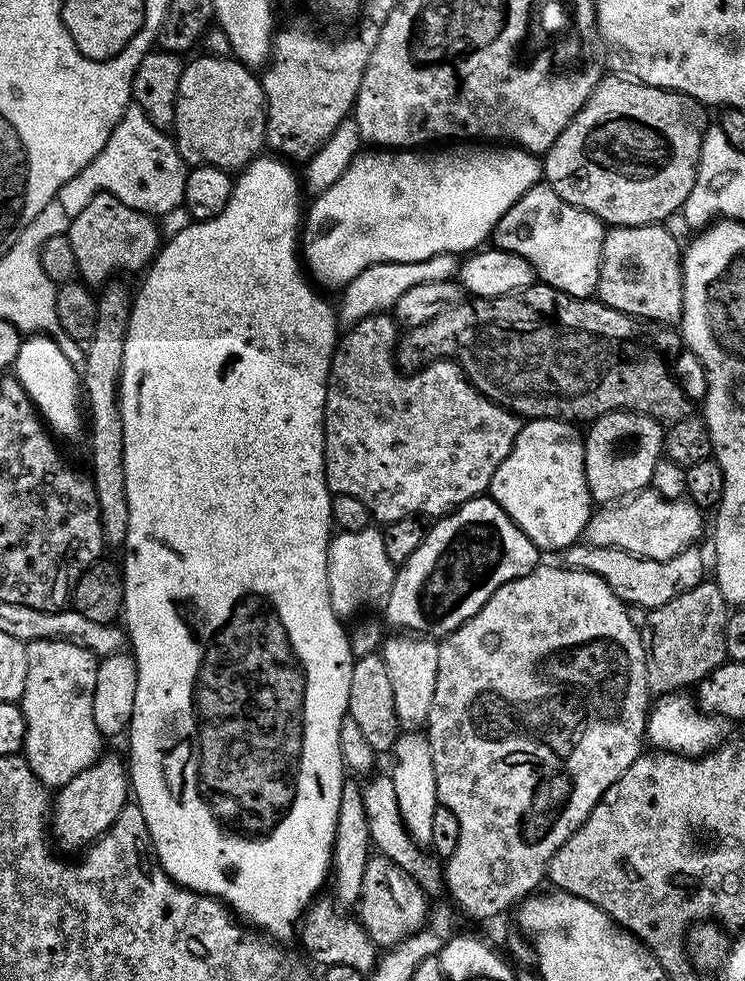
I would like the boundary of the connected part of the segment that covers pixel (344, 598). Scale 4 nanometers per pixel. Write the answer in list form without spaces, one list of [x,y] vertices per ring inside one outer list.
[[[369,526],[357,532],[337,531],[328,542],[328,593],[337,616],[347,618],[375,600],[383,601],[392,588],[396,570],[397,565],[392,564],[390,558],[386,558],[386,542],[379,527]]]

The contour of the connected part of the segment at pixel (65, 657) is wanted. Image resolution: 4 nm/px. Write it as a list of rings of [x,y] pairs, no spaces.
[[[29,640],[26,644],[26,686],[19,698],[19,706],[26,718],[26,742],[22,753],[30,770],[49,790],[59,790],[74,774],[86,770],[100,759],[102,737],[94,726],[94,682],[98,657],[89,648],[69,640]]]

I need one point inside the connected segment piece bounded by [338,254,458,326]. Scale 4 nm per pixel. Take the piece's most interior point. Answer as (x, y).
(376, 291)

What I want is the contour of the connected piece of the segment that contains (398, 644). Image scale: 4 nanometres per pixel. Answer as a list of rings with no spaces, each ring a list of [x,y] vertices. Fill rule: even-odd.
[[[392,634],[383,641],[382,655],[386,670],[390,674],[390,686],[394,690],[394,708],[396,718],[401,725],[416,728],[427,721],[430,706],[434,702],[434,682],[438,682],[439,643],[435,639],[420,634]]]

